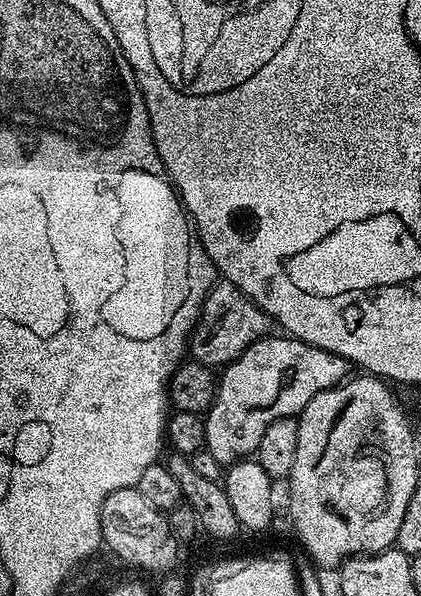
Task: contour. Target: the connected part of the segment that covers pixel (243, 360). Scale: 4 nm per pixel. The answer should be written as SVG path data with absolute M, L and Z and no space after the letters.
M268 334L262 340L253 342L234 360L226 365L223 372L218 373L215 384L215 395L211 397L211 406L205 413L205 449L217 460L220 466L230 466L237 460L258 453L261 434L273 422L286 416L298 417L304 406L321 390L333 388L348 379L349 362L324 348L311 348L305 342L294 339L286 334Z

